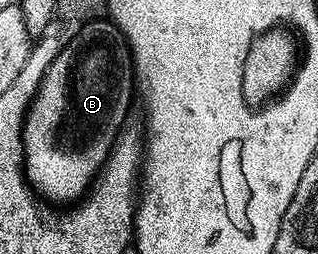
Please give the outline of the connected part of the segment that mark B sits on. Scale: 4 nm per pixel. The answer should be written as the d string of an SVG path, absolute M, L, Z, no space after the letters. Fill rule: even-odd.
M98 19L89 21L86 25L80 26L74 33L77 34L75 34L74 37L72 34L72 36L66 40L63 51L59 51L59 55L51 63L49 70L45 72L45 78L37 88L37 94L34 95L33 102L29 105L29 113L25 116L25 130L21 136L23 139L23 147L25 148L25 176L30 186L32 186L42 198L45 196L46 199L44 198L44 200L49 203L57 203L53 201L77 203L89 192L97 174L100 173L105 165L105 160L109 157L109 153L113 149L113 144L122 132L123 126L121 126L121 124L124 123L125 116L129 113L129 104L133 101L133 93L135 97L135 66L133 63L133 54L129 51L129 43L125 40L125 36L121 34L121 30L113 24L112 20Z

